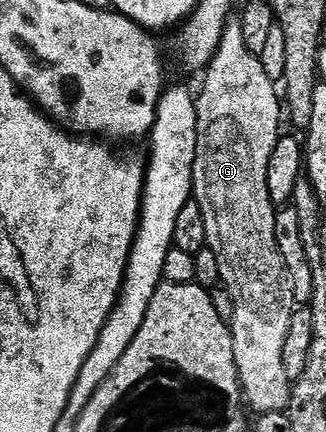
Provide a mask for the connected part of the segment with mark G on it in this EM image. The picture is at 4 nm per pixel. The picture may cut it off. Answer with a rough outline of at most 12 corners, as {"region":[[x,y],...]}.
{"region":[[227,23],[195,103],[193,198],[233,296],[239,385],[286,411],[297,303],[269,156],[281,94]]}

